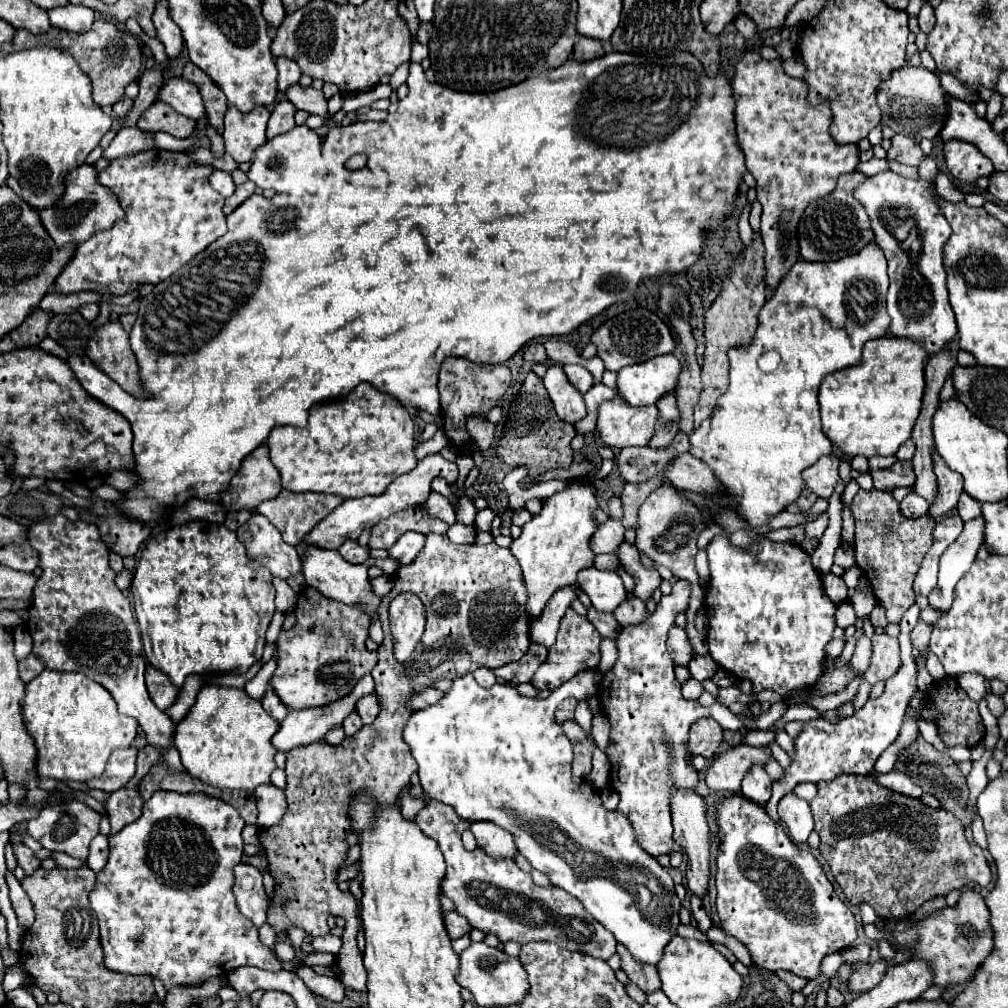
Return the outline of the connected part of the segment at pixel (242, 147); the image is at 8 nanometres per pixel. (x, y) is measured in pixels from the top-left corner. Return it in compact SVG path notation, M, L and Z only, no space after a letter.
M229 106L225 114L225 152L237 162L251 162L255 150L267 142L265 128L271 112L263 106L243 114L235 106Z

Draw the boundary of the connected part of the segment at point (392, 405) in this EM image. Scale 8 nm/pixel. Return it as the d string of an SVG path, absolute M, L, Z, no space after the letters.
M361 382L353 392L349 392L345 398L337 398L337 400L329 400L329 402L321 402L315 404L309 410L309 424L305 428L295 428L295 426L275 426L267 438L267 446L271 450L271 462L275 464L275 468L281 474L281 488L283 490L291 490L291 492L323 492L323 494L335 494L341 498L363 498L363 496L377 496L381 494L397 476L413 470L413 466L417 464L415 458L415 424L409 416L409 412L389 394L381 394L379 390L375 390L373 386L369 386L367 382Z

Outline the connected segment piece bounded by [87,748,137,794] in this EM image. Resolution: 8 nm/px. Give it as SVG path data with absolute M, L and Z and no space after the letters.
M119 748L119 750L115 750L111 754L109 762L107 762L105 774L101 778L93 778L91 782L87 782L87 786L105 790L109 794L119 790L135 774L135 758L137 758L135 748Z

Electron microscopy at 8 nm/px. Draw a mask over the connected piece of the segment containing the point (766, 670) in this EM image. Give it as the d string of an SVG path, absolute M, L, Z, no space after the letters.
M715 536L709 546L711 580L705 588L705 608L709 618L707 644L711 658L737 678L747 678L753 684L753 694L769 688L783 698L811 690L825 672L825 646L833 638L837 606L825 596L821 574L813 568L811 556L789 542L761 540L749 550L735 548L727 536Z

